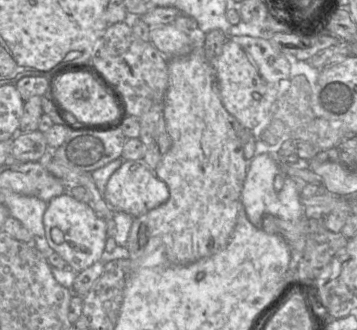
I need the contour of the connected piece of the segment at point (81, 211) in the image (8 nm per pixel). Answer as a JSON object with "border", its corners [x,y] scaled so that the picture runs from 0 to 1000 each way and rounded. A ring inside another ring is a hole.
{"border":[[[193,579],[134,612],[120,676],[126,721],[143,755],[157,761],[210,824],[227,824],[291,785],[300,727],[300,676],[249,615],[210,603]]]}

